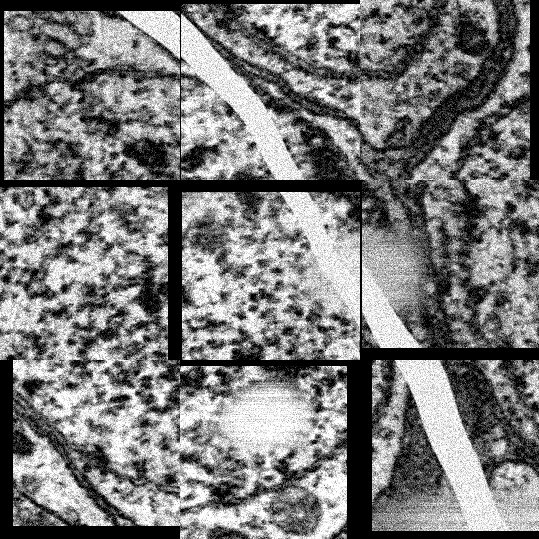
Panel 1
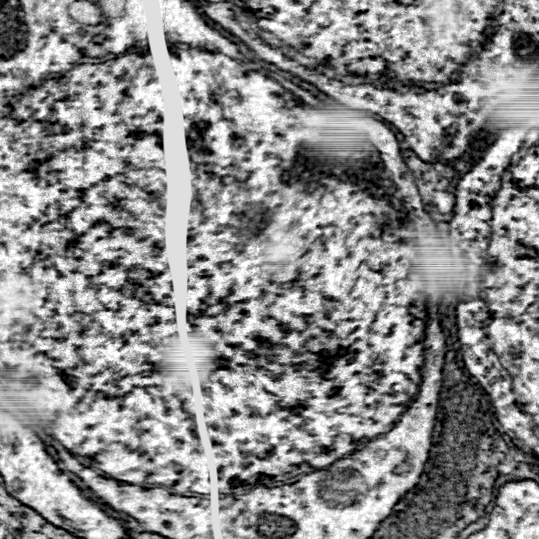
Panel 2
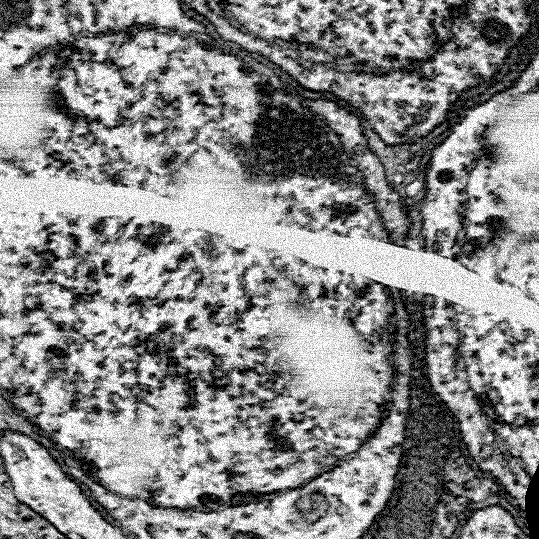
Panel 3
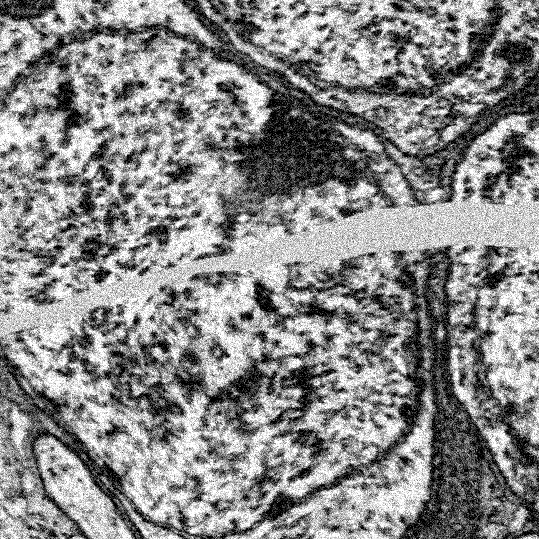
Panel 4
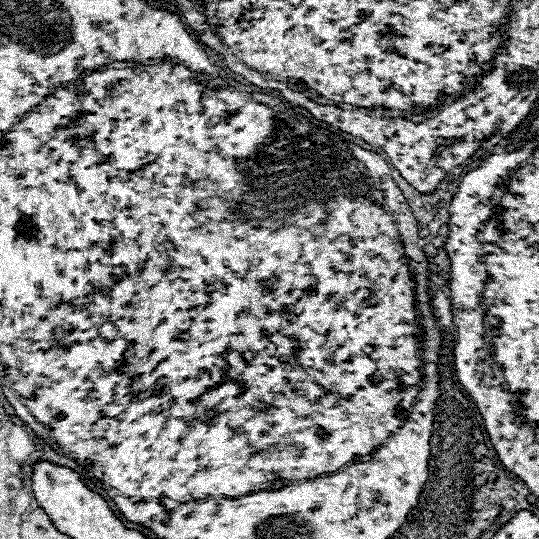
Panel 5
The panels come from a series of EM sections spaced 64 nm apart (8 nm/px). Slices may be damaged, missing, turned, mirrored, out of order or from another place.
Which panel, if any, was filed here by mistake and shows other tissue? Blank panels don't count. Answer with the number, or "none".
none

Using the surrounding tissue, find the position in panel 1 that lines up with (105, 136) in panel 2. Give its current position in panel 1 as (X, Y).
(82, 153)

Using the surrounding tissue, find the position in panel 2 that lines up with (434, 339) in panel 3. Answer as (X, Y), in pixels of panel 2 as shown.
(468, 319)

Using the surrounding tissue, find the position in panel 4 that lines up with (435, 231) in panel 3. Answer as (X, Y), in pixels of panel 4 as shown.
(452, 269)

